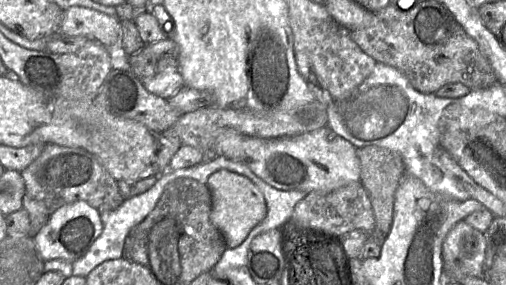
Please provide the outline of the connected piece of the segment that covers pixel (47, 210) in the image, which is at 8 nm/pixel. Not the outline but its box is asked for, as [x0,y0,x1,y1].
[21,144,125,237]

